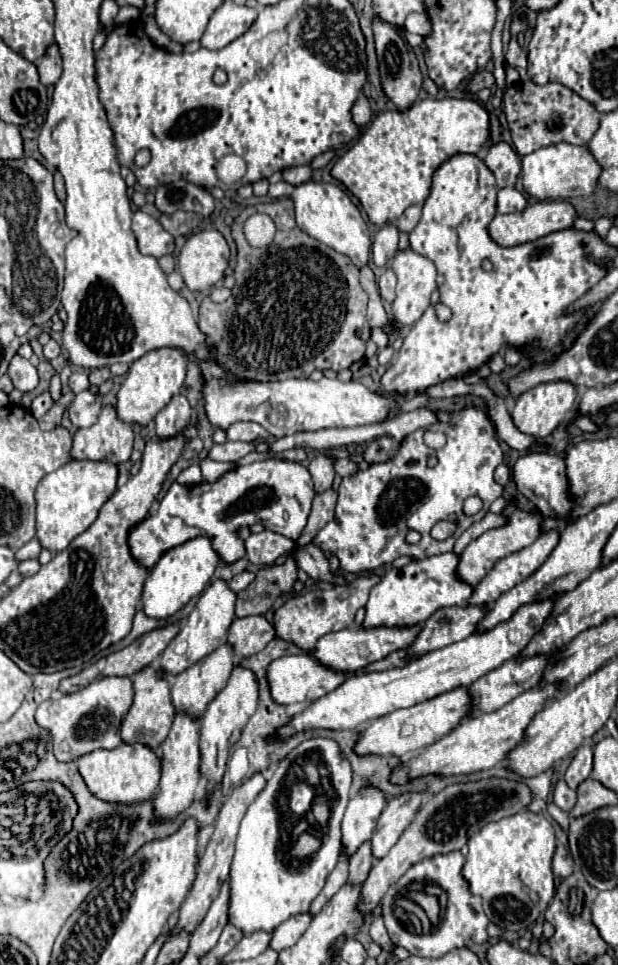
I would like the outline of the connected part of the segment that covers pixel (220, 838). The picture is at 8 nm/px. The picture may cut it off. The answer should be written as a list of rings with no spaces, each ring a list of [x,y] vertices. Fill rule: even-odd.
[[[259,772],[259,774],[253,774],[249,780],[245,780],[241,786],[237,786],[231,796],[229,796],[229,802],[223,804],[223,808],[219,810],[219,818],[217,818],[217,824],[215,824],[215,832],[205,848],[205,854],[199,862],[199,868],[197,868],[197,878],[193,882],[193,888],[185,900],[185,904],[181,906],[179,910],[179,922],[175,926],[173,932],[179,932],[179,930],[187,930],[187,932],[193,932],[199,922],[205,918],[211,902],[217,898],[219,894],[219,888],[221,884],[229,878],[229,868],[231,868],[231,858],[235,854],[235,838],[237,838],[237,832],[239,832],[239,822],[241,818],[245,816],[245,810],[247,806],[259,796],[259,792],[263,790],[263,786],[267,784],[265,780],[265,774]]]

